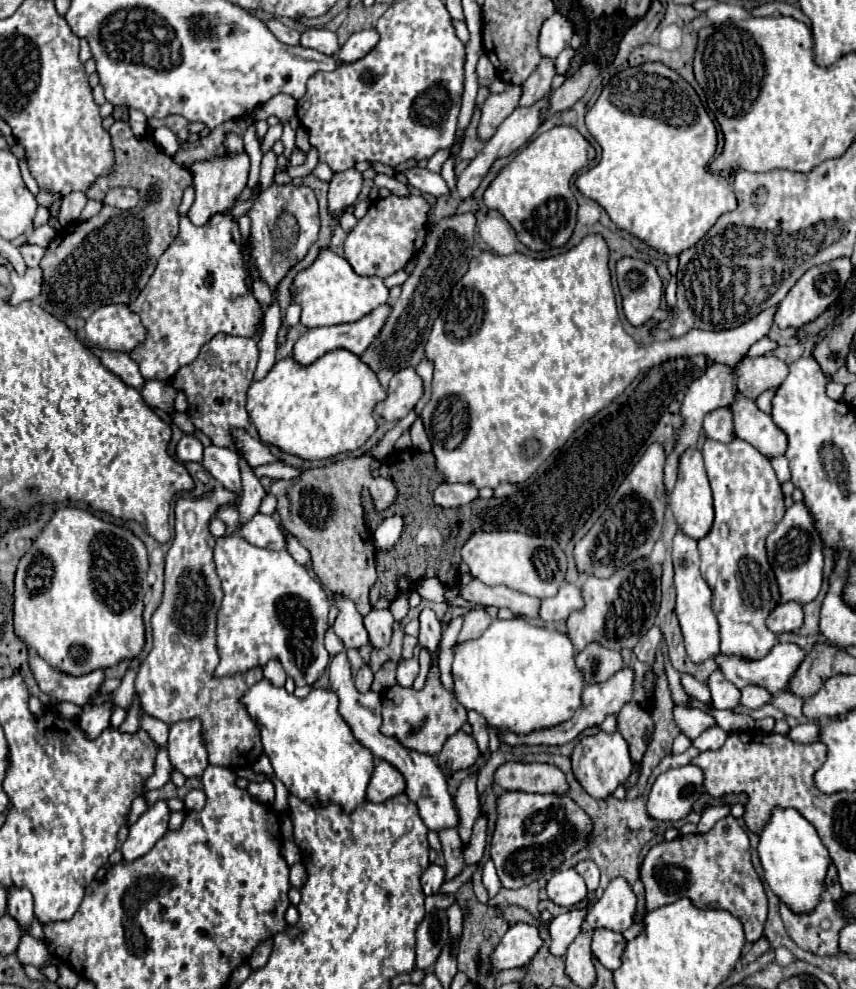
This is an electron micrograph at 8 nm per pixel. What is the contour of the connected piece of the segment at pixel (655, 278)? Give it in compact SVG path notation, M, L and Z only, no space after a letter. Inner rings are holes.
M622 257L616 263L616 275L626 319L632 325L646 323L662 301L664 285L656 267L642 259Z

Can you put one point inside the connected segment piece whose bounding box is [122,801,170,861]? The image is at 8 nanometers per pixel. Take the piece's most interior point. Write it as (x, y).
(153, 824)

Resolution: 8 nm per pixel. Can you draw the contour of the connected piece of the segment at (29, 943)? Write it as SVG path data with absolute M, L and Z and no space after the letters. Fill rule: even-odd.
M28 933L20 939L20 945L18 945L18 957L20 961L26 965L36 965L36 967L46 967L46 965L54 965L58 967L58 959L54 959L50 955L50 951L46 949L46 945L40 941L40 939L34 939L30 937Z

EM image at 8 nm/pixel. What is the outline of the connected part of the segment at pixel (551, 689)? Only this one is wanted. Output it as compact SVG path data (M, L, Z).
M494 619L478 639L452 647L454 697L480 713L490 727L524 735L568 721L580 707L584 687L574 663L574 647L564 633L534 627L526 619Z

